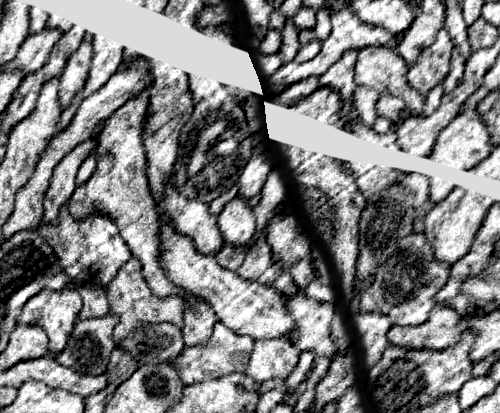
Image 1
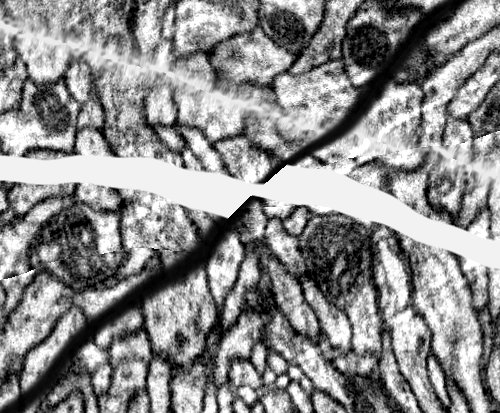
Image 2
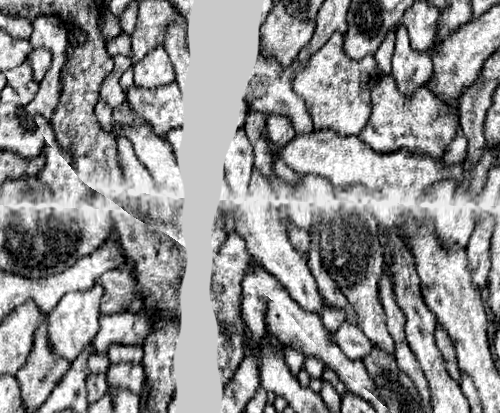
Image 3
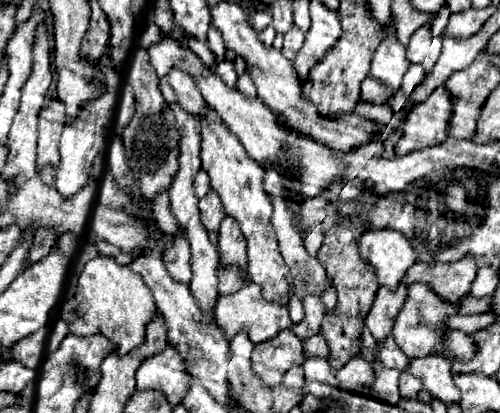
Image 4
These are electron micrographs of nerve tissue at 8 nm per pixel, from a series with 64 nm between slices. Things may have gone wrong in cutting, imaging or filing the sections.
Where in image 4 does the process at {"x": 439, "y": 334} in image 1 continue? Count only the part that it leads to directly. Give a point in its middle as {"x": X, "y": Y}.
{"x": 452, "y": 282}

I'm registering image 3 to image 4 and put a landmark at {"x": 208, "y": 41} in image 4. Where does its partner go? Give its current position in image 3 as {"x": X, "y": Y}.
{"x": 337, "y": 388}

